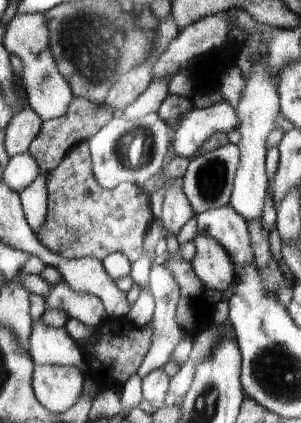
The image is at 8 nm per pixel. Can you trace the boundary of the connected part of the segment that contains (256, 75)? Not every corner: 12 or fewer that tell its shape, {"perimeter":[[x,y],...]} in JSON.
{"perimeter":[[264,59],[252,60],[238,116],[241,162],[230,204],[259,219],[267,137],[280,113]]}

